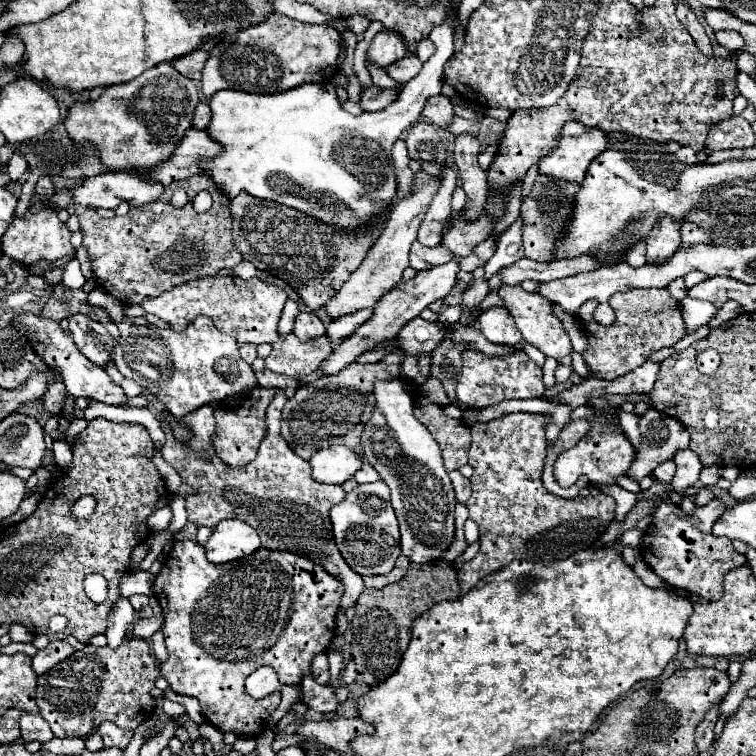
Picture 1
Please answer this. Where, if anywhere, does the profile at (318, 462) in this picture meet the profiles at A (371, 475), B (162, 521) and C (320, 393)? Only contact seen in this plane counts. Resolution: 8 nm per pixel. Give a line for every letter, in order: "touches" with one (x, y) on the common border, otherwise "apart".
A: touches (358, 470)
B: apart
C: touches (337, 444)

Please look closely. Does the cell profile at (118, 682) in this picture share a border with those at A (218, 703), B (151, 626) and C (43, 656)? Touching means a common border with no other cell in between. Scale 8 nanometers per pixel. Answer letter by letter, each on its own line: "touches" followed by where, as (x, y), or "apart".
A: touches (158, 670)
B: touches (141, 638)
C: touches (56, 664)

